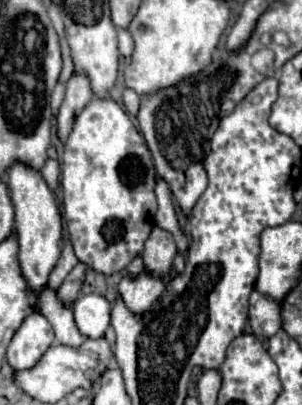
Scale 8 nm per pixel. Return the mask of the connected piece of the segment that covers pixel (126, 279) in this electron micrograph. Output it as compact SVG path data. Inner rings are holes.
M142 271L140 275L124 275L118 285L118 293L124 299L126 307L140 315L152 307L152 303L162 295L164 287L166 287L164 279L148 271ZM124 287L132 289L136 295L124 295Z

